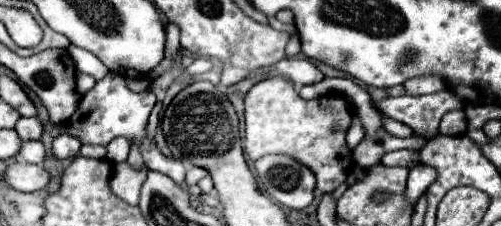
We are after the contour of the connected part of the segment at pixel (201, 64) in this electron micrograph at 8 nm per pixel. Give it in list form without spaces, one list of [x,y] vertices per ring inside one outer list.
[[[196,58],[196,60],[186,68],[186,72],[192,74],[192,76],[196,76],[196,74],[202,74],[202,72],[208,72],[210,68],[212,68],[212,62],[210,62],[210,60],[206,60],[206,58]]]

